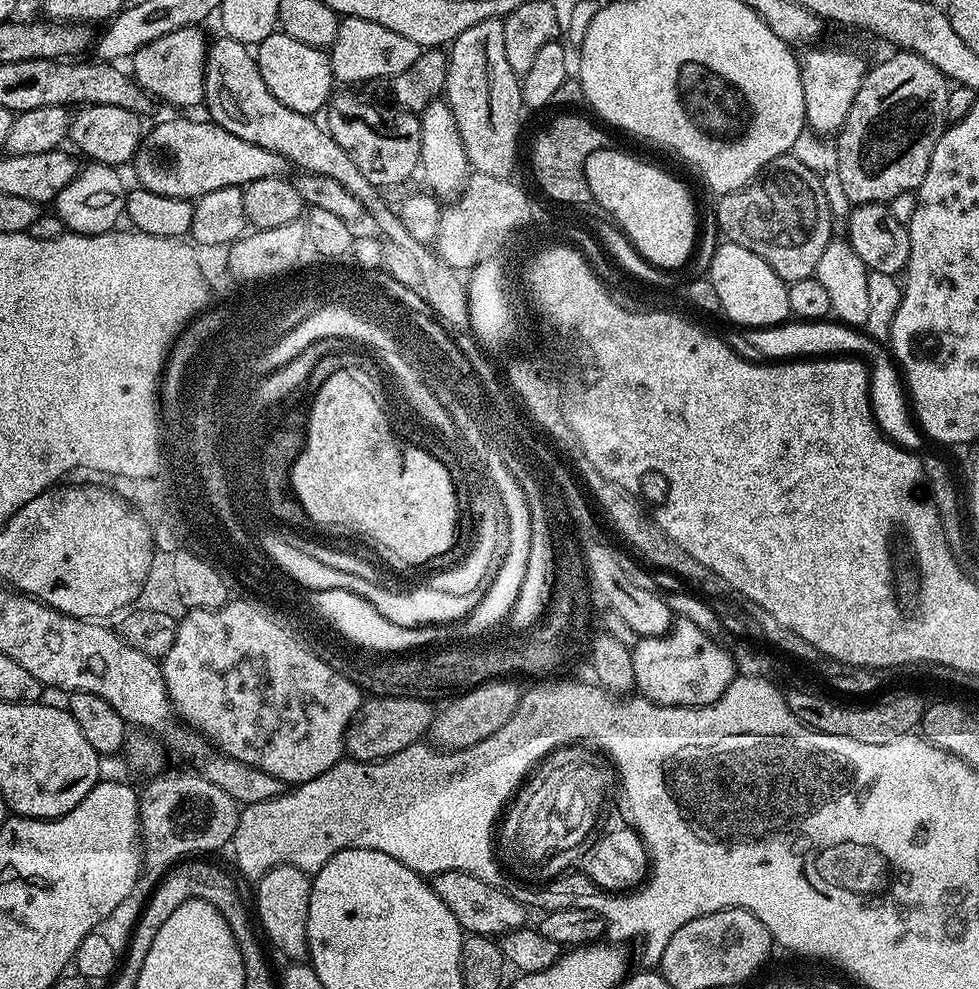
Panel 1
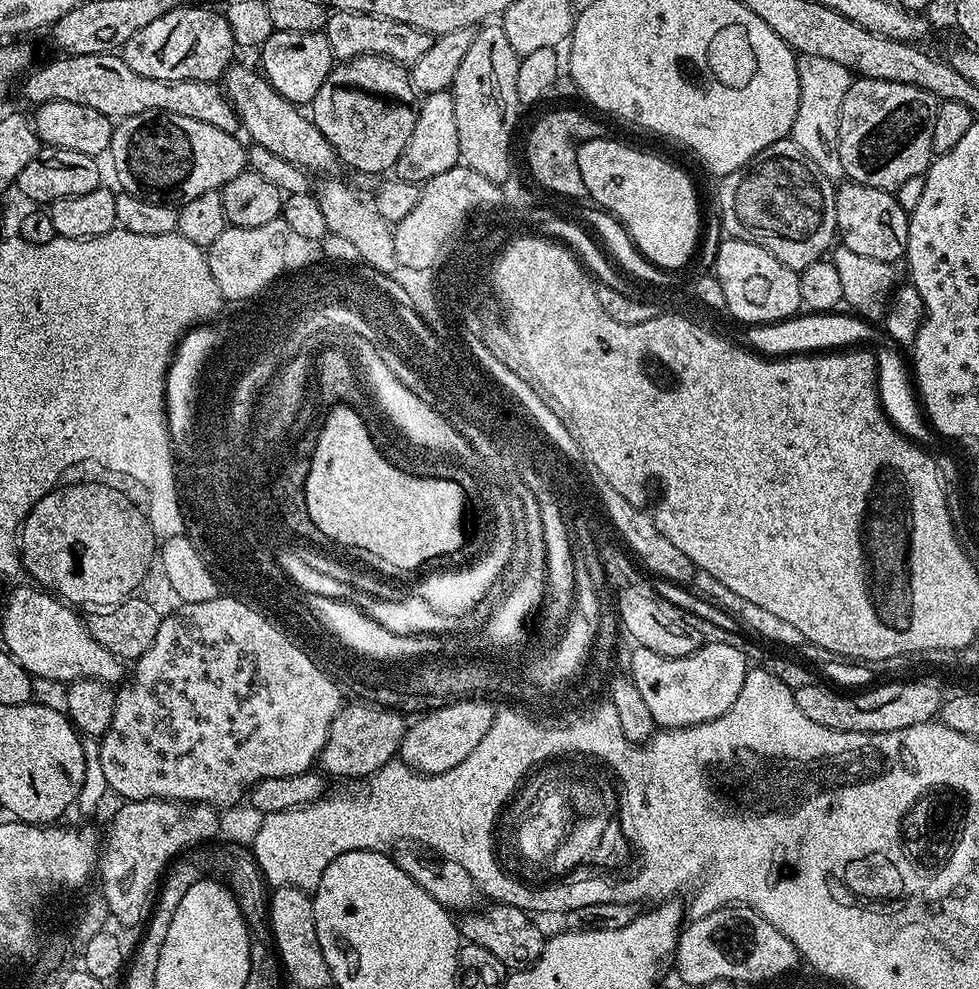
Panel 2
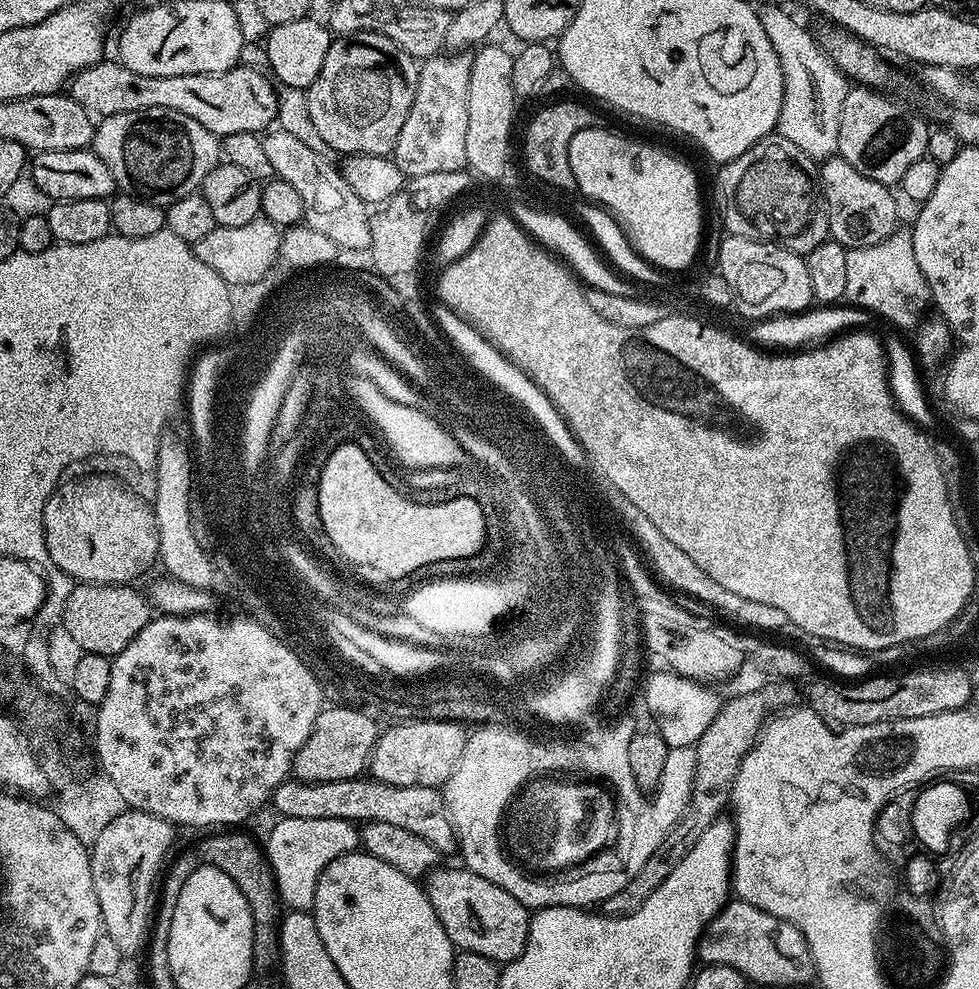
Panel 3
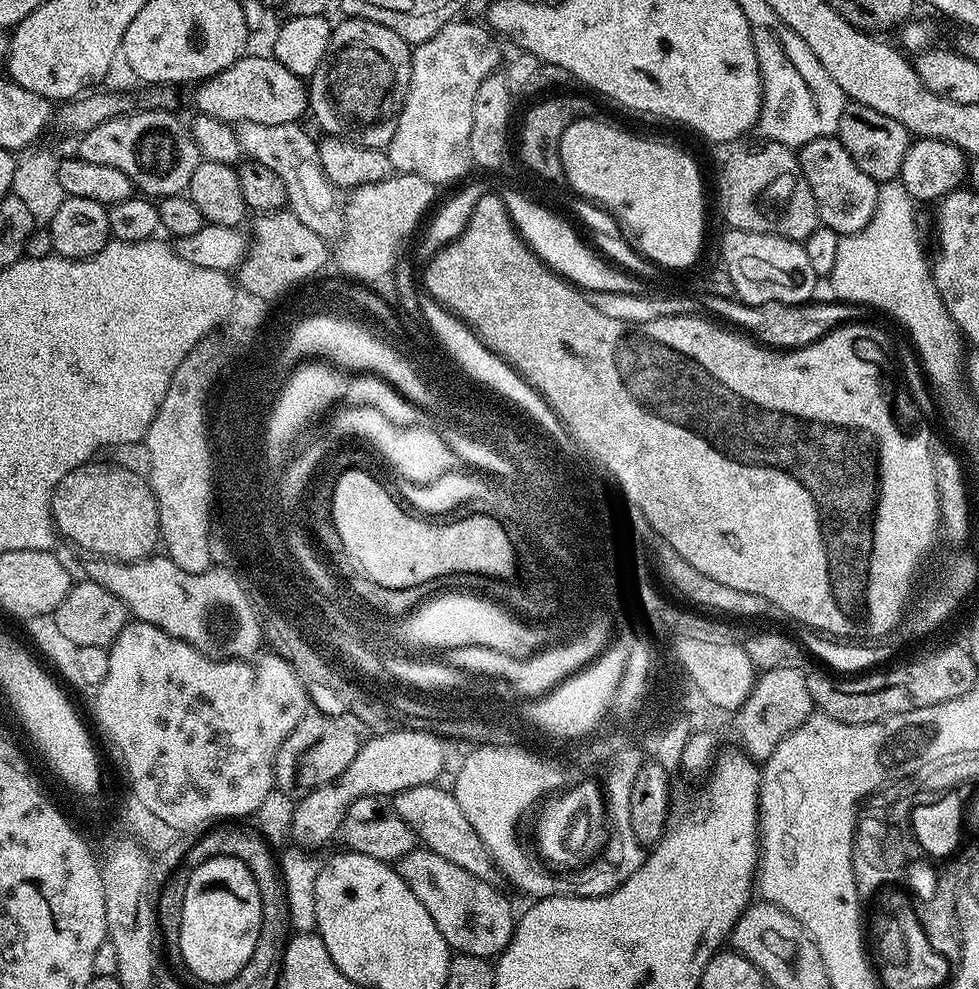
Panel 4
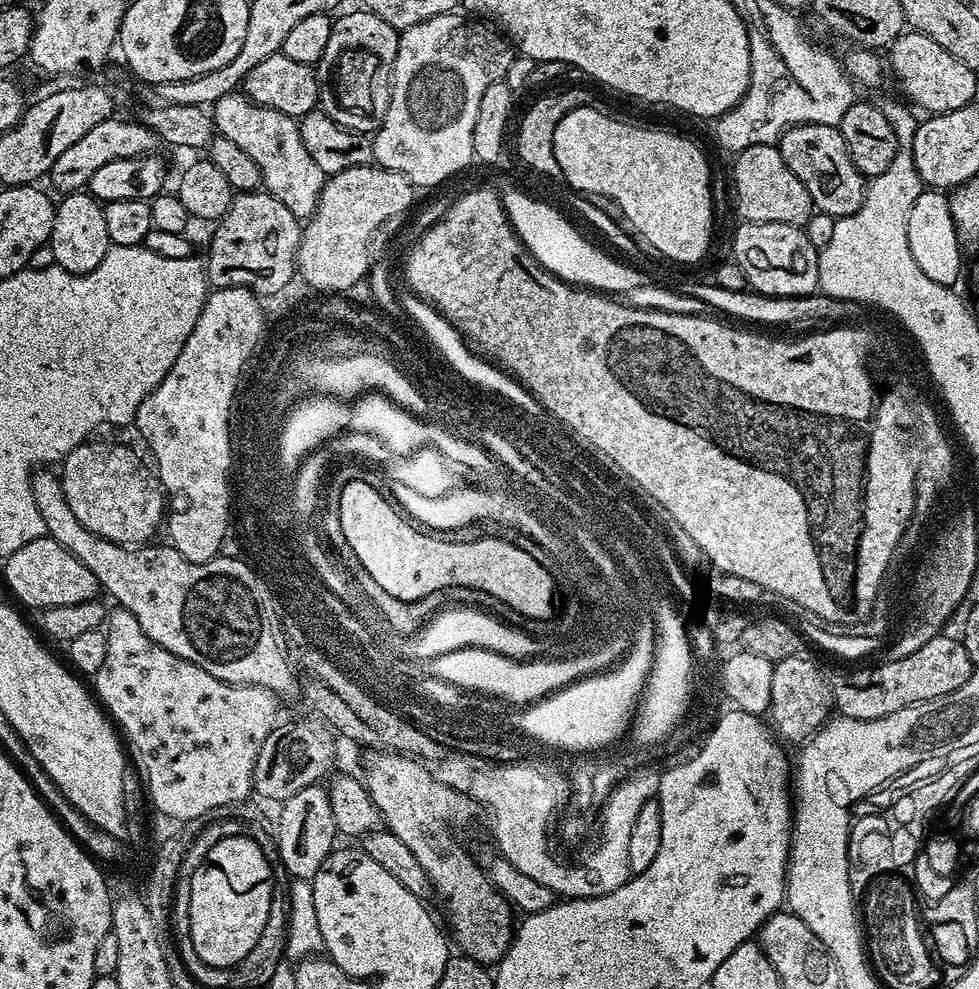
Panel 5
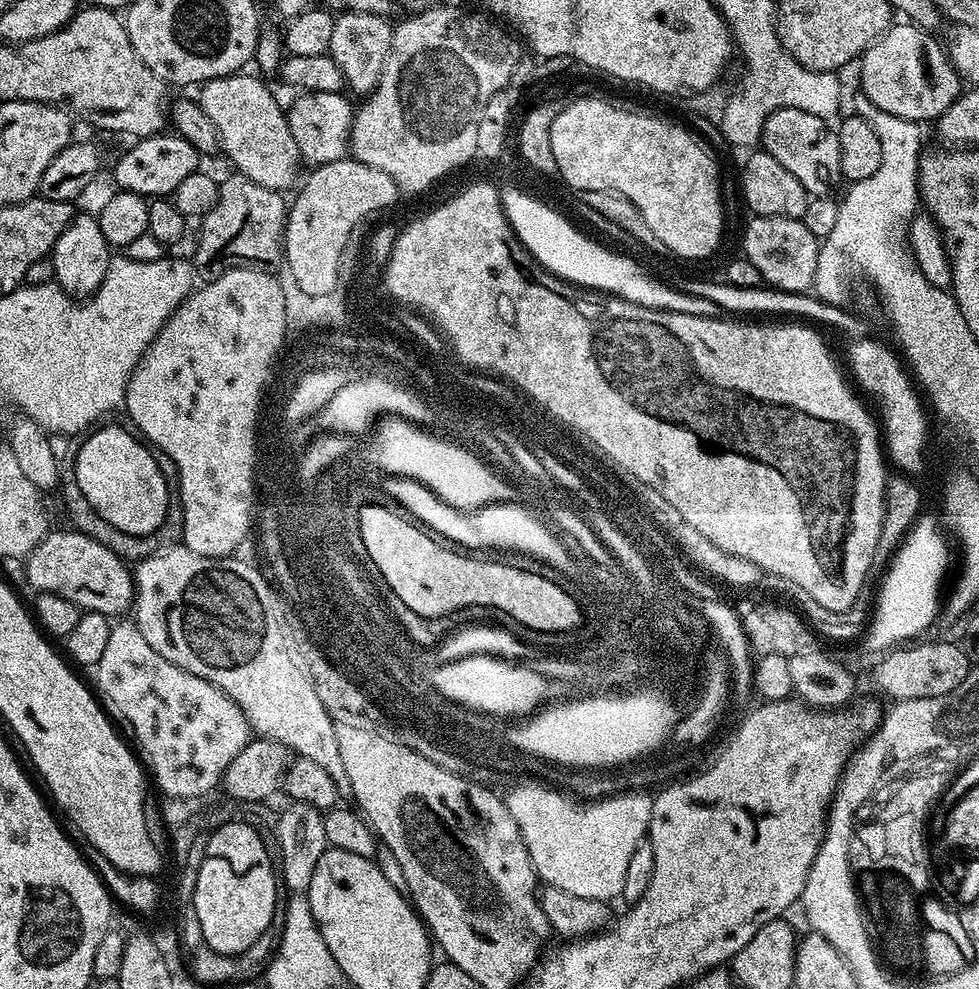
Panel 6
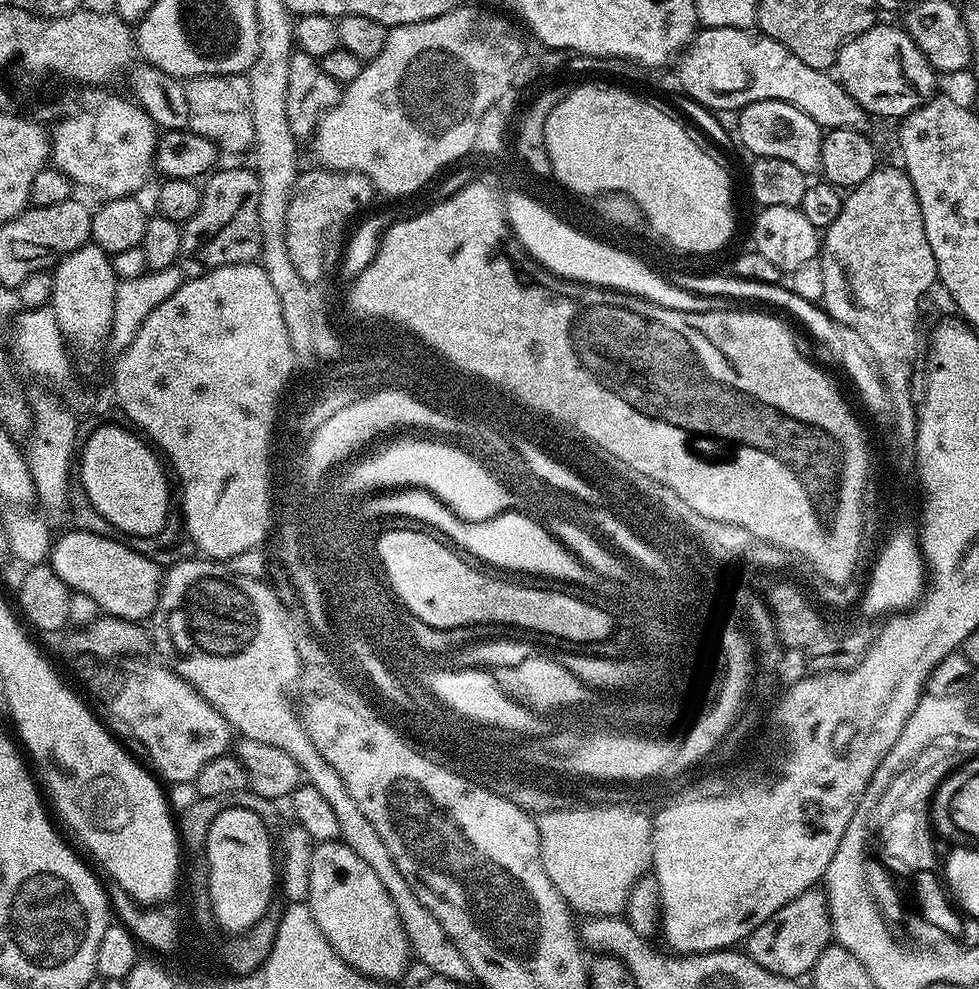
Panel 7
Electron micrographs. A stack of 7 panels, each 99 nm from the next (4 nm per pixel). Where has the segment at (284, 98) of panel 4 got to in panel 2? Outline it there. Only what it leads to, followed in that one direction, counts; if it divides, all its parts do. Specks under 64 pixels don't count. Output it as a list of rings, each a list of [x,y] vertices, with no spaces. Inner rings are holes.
[[[103,52],[102,54],[67,54],[59,57],[61,60],[52,60],[41,68],[33,67],[23,77],[24,96],[32,106],[45,104],[51,100],[58,102],[78,102],[82,106],[90,106],[98,110],[98,114],[106,114],[113,118],[123,118],[134,114],[147,112],[169,112],[170,114],[186,114],[186,118],[198,118],[198,122],[206,122],[210,126],[218,126],[218,130],[235,133],[238,128],[236,110],[222,91],[221,85],[206,80],[159,80],[146,78],[146,74],[137,74],[126,66],[123,55]]]

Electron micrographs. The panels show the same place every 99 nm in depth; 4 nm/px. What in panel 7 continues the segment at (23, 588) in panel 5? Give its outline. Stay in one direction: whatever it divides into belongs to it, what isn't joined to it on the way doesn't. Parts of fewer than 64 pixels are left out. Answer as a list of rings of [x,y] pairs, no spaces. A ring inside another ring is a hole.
[[[71,531],[53,543],[50,563],[54,574],[58,574],[58,578],[62,578],[73,592],[94,598],[103,615],[147,621],[156,608],[162,583],[162,568],[151,560],[153,557],[127,548],[122,541],[116,540],[120,538]]]

